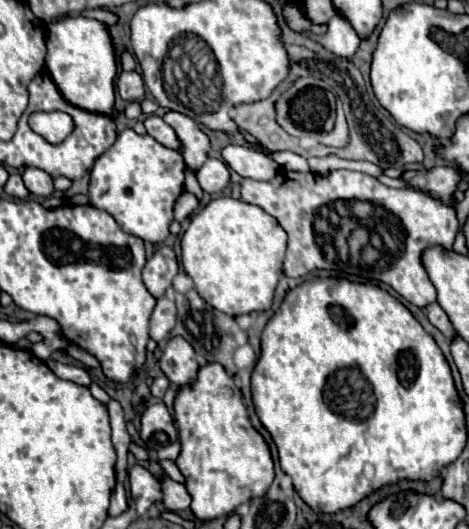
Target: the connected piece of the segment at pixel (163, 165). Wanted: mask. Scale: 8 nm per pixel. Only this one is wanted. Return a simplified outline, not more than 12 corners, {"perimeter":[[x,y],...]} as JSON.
{"perimeter":[[123,130],[89,180],[89,204],[161,244],[185,162]]}

